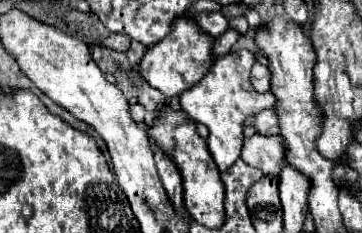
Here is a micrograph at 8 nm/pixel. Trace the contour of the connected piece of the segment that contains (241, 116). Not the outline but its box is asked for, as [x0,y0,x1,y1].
[180,50,274,170]

